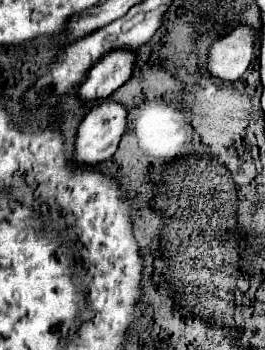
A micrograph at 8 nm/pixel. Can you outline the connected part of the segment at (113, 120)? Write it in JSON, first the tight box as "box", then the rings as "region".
{"box":[74,102,126,166],"region":[[[118,102],[94,106],[80,122],[74,140],[74,164],[96,166],[110,160],[126,130],[126,110]]]}

